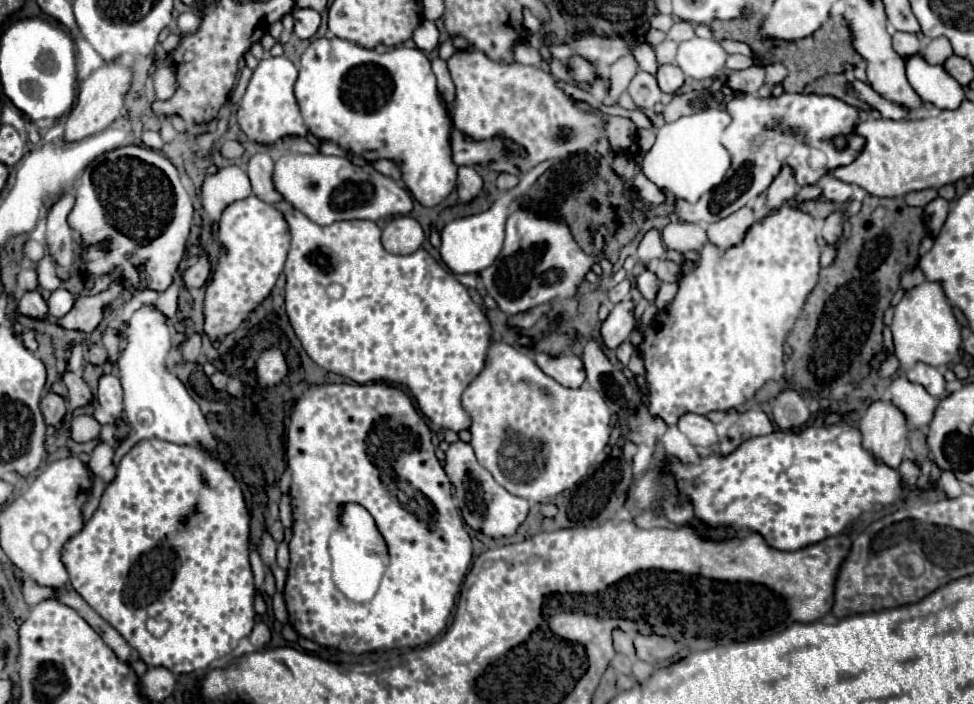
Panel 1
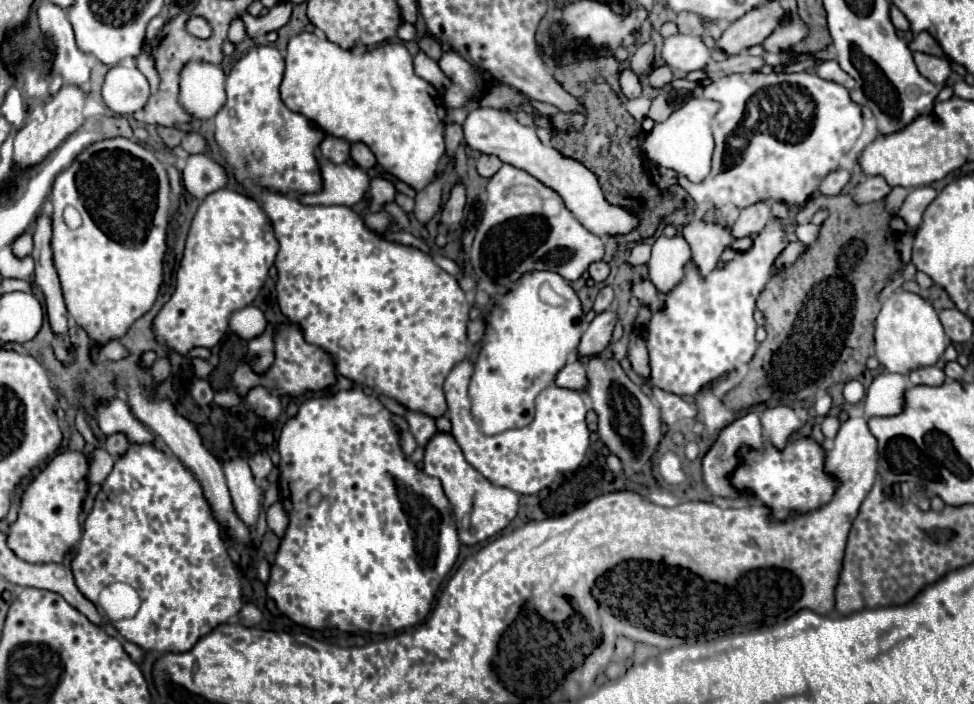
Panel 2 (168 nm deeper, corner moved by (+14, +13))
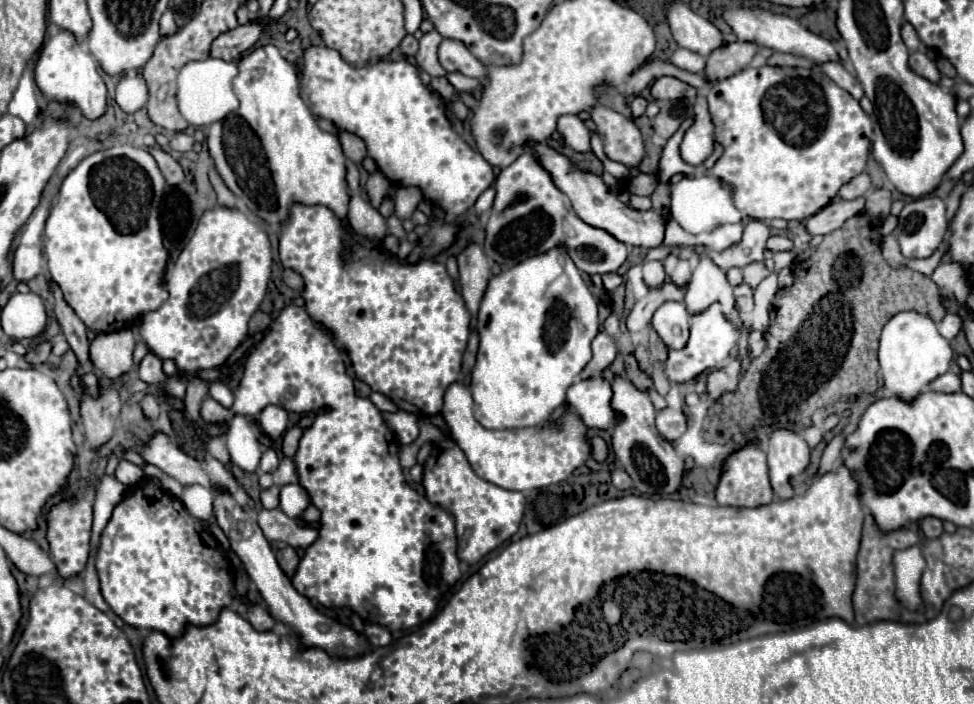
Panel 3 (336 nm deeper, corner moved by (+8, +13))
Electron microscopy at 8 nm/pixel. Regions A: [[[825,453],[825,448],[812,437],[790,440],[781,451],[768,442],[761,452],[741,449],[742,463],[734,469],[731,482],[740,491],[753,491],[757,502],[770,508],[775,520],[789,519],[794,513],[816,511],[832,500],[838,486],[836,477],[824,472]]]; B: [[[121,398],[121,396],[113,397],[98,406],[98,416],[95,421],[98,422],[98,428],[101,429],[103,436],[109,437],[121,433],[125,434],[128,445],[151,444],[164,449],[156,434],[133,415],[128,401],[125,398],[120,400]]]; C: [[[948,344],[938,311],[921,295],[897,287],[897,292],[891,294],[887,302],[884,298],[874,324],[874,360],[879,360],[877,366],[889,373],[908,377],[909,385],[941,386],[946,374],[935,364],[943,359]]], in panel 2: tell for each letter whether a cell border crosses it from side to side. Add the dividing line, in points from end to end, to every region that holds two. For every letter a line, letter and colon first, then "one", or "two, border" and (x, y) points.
A: one
B: one
C: two, border (934, 365), (915, 368), (908, 376)

